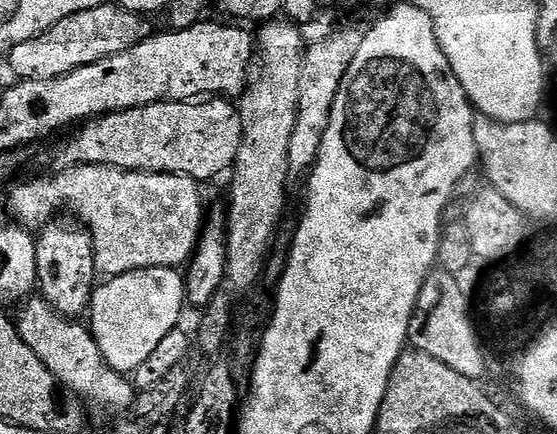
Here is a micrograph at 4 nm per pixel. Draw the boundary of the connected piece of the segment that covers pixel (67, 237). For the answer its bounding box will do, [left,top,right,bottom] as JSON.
[36,218,98,318]

